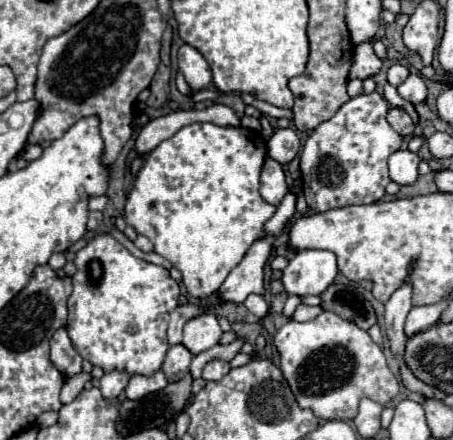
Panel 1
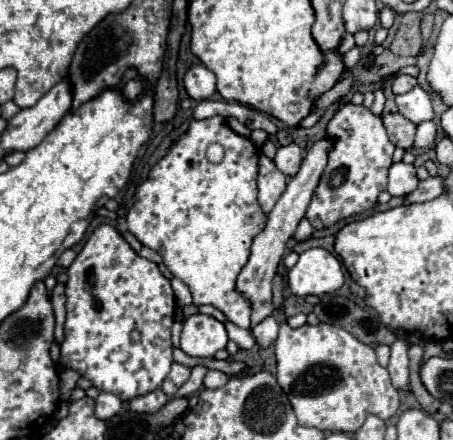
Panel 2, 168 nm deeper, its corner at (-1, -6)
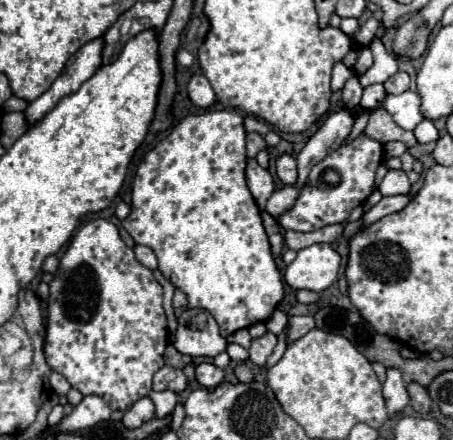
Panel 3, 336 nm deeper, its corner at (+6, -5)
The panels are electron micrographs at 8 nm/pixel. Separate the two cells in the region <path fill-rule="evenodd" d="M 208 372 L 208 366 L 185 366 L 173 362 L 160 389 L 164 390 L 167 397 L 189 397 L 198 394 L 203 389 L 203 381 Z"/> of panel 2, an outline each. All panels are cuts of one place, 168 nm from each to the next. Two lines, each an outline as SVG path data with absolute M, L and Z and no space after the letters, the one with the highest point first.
M174 361L160 389L165 391L167 397L174 397L178 388L189 380L191 370L192 367Z
M195 365L192 367L189 380L178 388L178 392L175 393L174 397L189 397L198 394L203 389L203 381L205 375L208 372L208 366Z

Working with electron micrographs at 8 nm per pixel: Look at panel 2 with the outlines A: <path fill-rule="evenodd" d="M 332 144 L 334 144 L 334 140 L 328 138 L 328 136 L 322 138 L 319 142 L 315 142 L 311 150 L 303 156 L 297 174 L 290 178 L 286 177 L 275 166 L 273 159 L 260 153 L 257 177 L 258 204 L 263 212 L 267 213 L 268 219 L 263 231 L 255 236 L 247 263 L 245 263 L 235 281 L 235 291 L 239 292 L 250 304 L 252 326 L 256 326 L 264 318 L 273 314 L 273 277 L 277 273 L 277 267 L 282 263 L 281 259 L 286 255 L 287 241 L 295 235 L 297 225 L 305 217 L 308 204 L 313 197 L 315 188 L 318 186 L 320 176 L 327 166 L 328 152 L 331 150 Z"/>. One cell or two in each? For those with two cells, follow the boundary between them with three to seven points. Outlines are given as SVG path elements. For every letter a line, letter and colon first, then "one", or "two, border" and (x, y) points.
A: two, border (289, 178), (285, 189), (268, 214)

